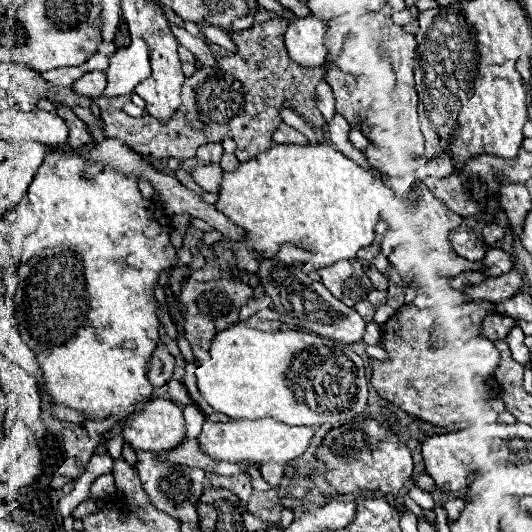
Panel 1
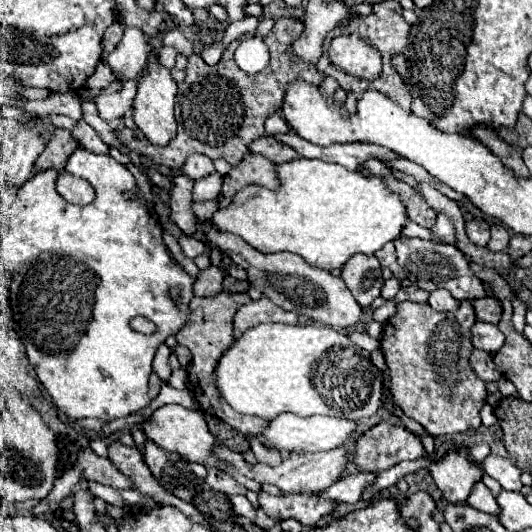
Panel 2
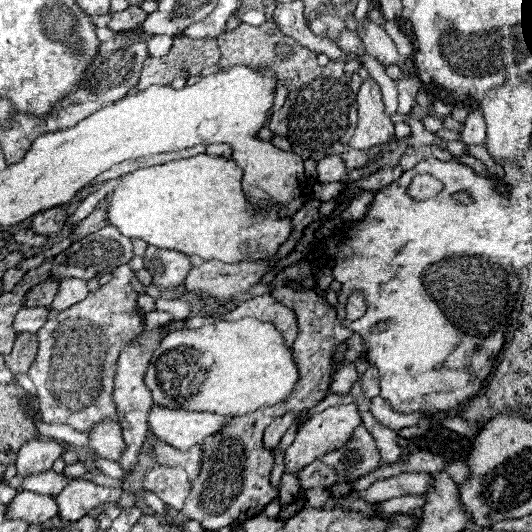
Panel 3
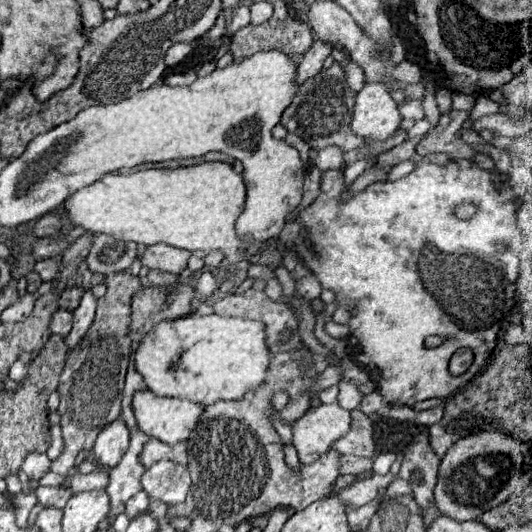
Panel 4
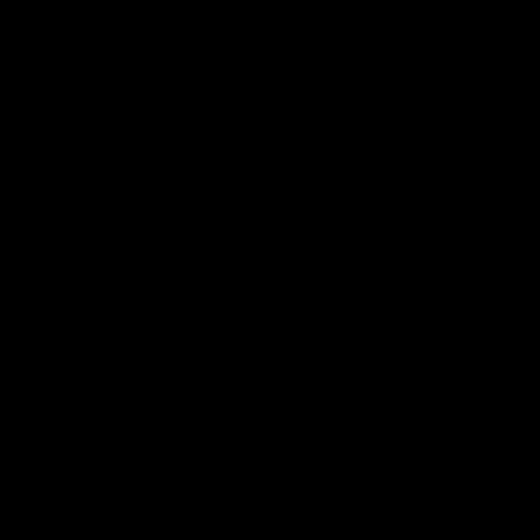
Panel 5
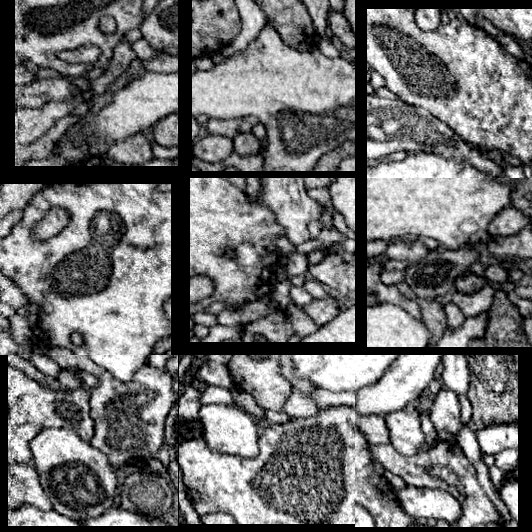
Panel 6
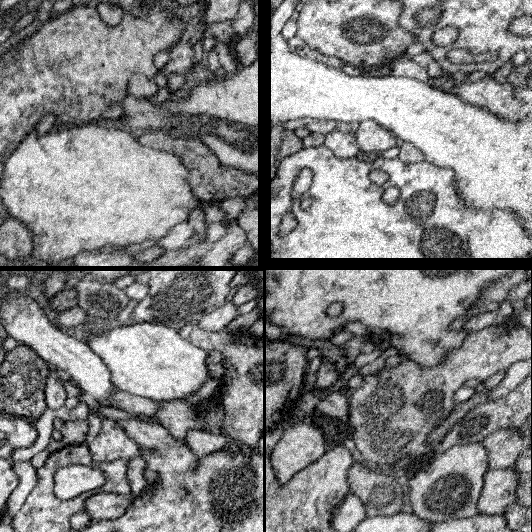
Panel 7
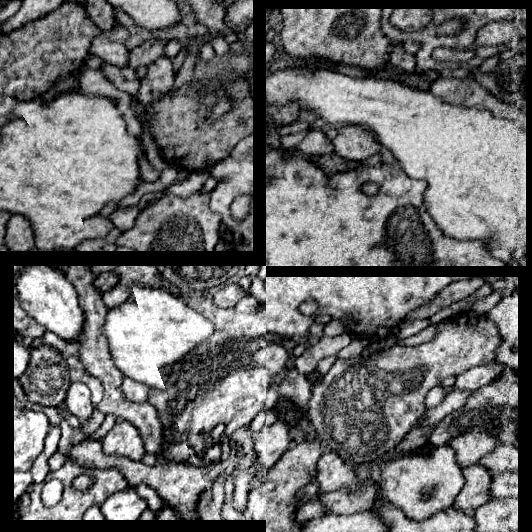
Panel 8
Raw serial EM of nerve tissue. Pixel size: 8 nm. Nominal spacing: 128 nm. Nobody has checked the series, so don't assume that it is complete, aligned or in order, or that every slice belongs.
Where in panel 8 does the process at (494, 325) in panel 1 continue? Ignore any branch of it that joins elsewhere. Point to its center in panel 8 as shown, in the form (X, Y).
(104, 283)

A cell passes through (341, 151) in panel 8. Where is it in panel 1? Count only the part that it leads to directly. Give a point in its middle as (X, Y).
(161, 90)

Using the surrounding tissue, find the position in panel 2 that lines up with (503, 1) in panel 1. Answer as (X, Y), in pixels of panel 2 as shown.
(492, 3)

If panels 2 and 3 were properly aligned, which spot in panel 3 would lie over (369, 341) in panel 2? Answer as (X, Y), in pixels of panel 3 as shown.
(158, 336)

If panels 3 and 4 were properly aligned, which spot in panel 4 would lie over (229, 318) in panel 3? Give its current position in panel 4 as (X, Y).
(222, 311)

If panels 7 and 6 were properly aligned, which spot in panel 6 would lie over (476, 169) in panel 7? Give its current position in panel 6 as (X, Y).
(47, 189)

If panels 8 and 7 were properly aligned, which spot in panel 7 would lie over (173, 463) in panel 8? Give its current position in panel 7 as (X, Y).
(167, 472)

